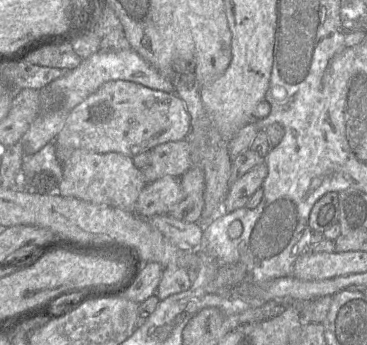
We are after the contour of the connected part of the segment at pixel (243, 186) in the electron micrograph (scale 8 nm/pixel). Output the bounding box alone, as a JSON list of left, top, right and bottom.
[223,162,268,213]

